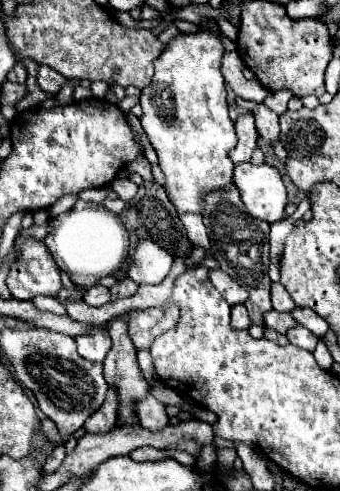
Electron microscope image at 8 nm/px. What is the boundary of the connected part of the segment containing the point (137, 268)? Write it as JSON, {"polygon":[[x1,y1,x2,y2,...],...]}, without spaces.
{"polygon":[[151,240,137,244,127,276,137,284,159,284,171,270,173,256]]}

